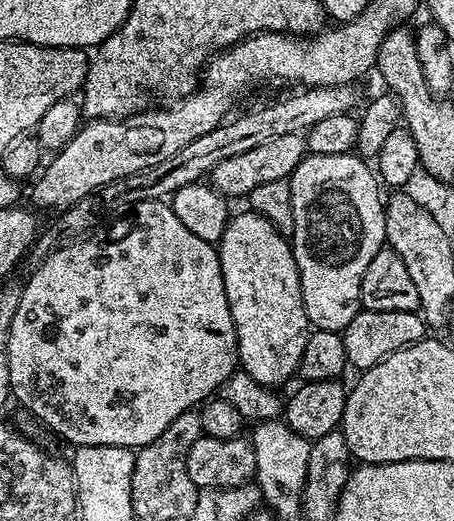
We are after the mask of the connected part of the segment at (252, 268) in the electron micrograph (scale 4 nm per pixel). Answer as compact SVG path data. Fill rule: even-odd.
M246 209L243 210L243 215L236 214L227 222L226 227L223 229L223 235L216 246L218 248L218 260L222 266L222 276L224 277L224 289L228 297L228 309L232 313L232 321L234 322L234 332L238 338L238 361L243 372L246 372L254 379L271 389L277 388L277 383L282 383L291 374L292 376L298 370L298 361L304 351L304 345L308 341L310 332L310 319L306 315L304 309L304 301L302 300L302 290L300 289L300 273L298 266L294 260L294 248L291 240L287 236L282 235L270 222L260 215L254 214L253 211Z

